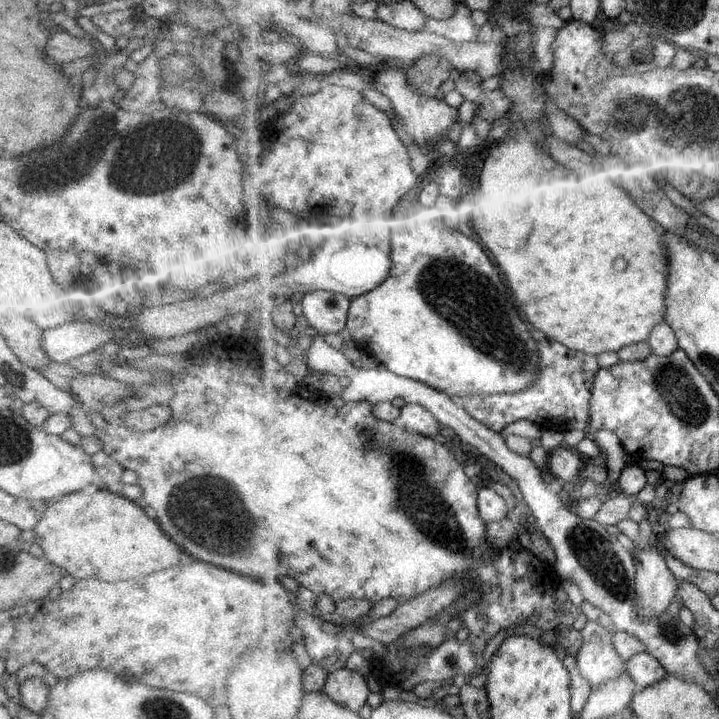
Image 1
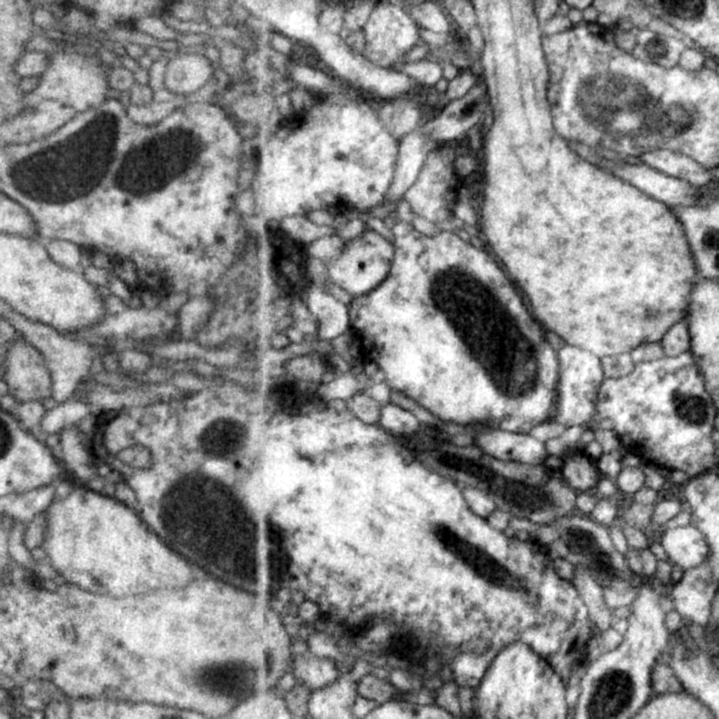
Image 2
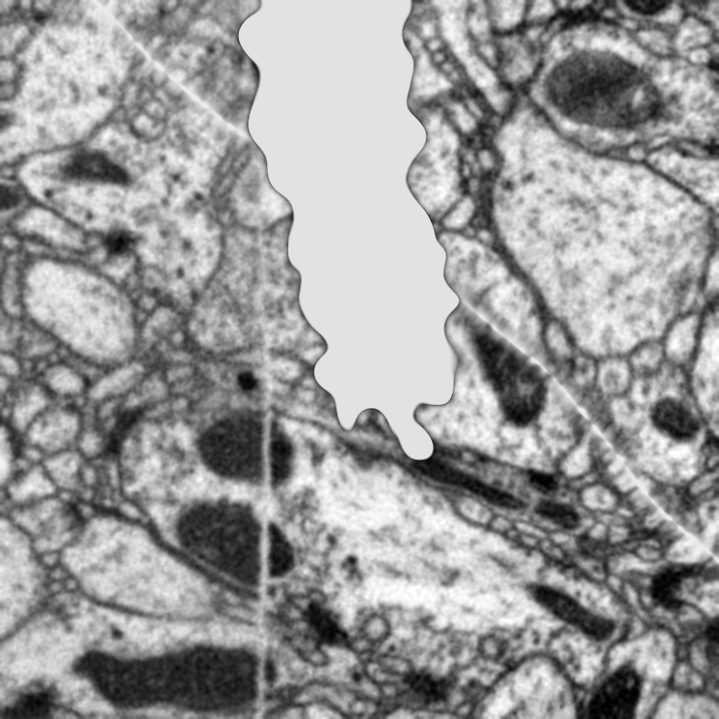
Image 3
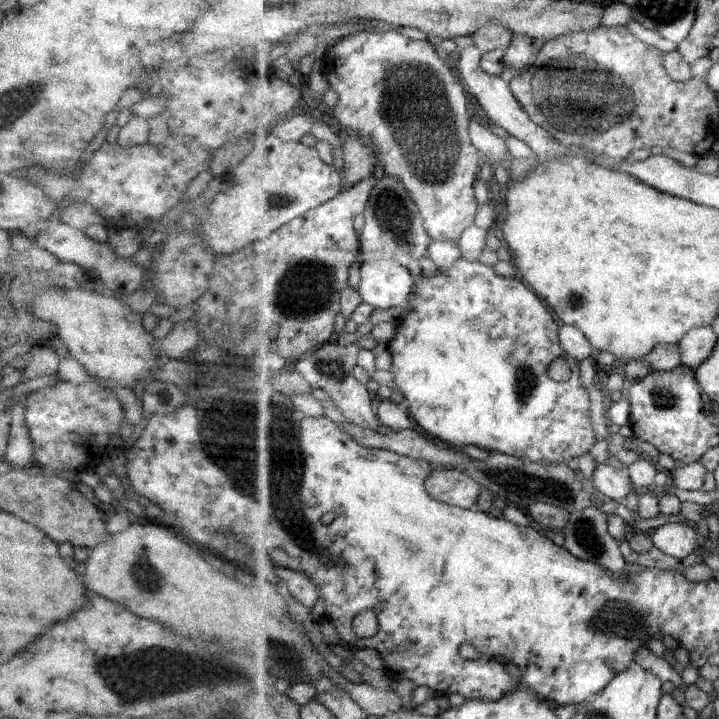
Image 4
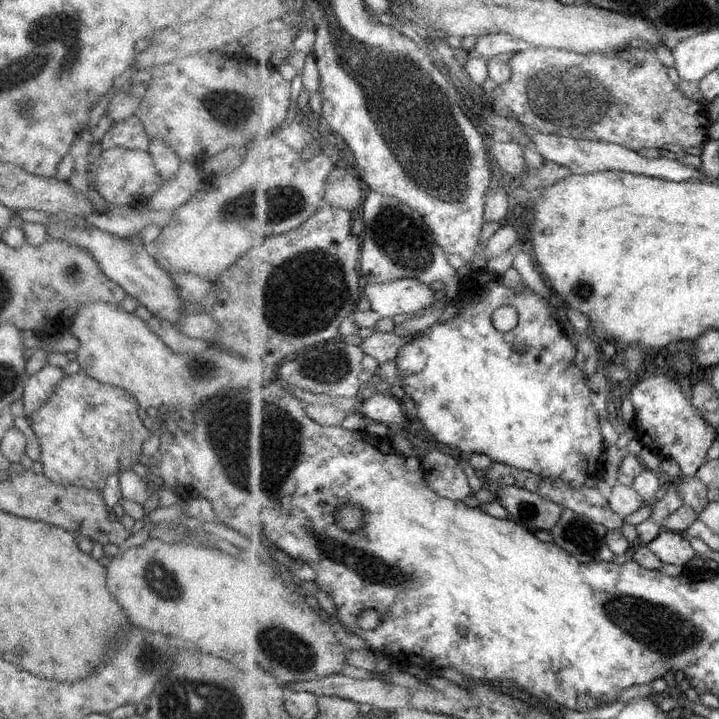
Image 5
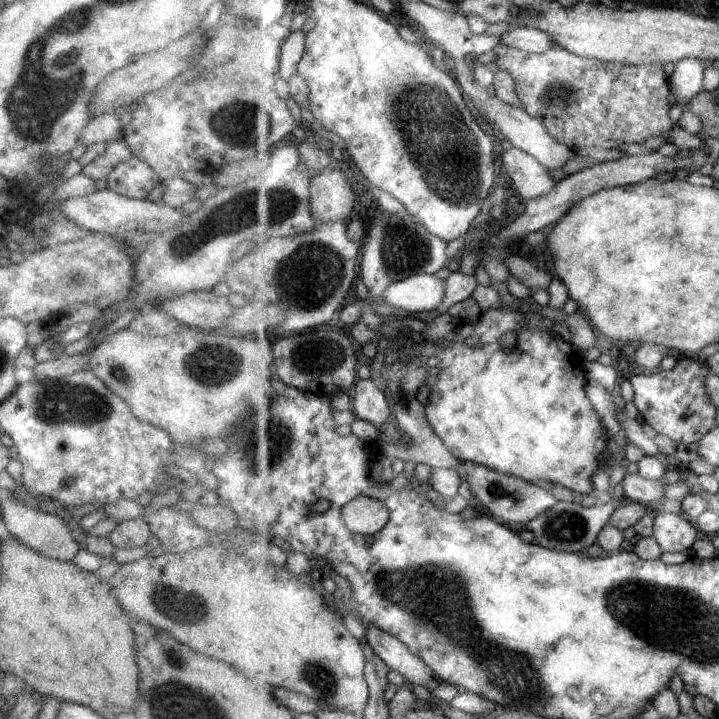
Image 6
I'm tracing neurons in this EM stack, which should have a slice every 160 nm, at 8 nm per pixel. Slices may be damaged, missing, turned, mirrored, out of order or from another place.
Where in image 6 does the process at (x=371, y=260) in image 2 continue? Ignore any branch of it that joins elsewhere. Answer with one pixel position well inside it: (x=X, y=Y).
(x=423, y=293)

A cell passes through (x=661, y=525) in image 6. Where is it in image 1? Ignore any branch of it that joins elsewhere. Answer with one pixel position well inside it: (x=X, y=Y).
(x=706, y=552)

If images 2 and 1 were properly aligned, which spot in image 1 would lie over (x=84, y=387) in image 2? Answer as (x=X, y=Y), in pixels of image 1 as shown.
(x=92, y=387)

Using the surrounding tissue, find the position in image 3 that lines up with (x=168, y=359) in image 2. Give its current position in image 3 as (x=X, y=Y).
(x=176, y=364)

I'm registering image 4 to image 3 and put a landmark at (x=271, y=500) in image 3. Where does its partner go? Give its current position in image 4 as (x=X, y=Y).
(x=267, y=493)

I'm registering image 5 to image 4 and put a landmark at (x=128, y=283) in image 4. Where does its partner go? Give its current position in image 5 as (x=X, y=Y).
(x=124, y=278)

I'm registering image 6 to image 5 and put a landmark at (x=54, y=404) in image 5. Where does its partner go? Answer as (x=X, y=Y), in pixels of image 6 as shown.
(x=43, y=408)

